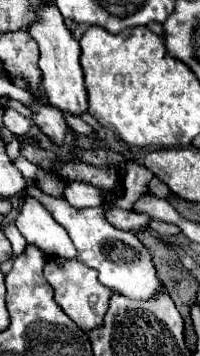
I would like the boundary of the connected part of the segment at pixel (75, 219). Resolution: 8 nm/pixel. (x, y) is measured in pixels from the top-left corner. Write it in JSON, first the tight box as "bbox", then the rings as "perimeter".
{"bbox":[27,186,163,300],"perimeter":[[[35,186],[27,190],[29,196],[37,198],[49,212],[51,216],[65,226],[69,232],[75,248],[77,248],[77,260],[95,268],[99,272],[99,282],[111,288],[117,294],[129,296],[133,300],[153,300],[157,294],[161,294],[163,286],[157,276],[157,268],[149,256],[149,250],[139,242],[139,238],[133,232],[121,232],[107,224],[103,216],[103,208],[73,208],[65,198],[53,198],[47,194],[41,194]]]}

